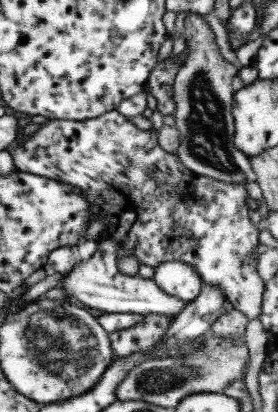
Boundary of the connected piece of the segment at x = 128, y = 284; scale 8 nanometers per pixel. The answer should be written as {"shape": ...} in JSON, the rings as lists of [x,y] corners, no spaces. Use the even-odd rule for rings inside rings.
{"shape":[[[103,239],[97,242],[97,248],[92,256],[77,263],[68,273],[65,273],[59,284],[61,290],[70,296],[74,303],[84,308],[96,309],[102,313],[123,314],[163,314],[176,317],[183,311],[186,302],[162,292],[151,278],[142,278],[138,274],[132,276],[121,273],[117,269],[115,240]]]}

